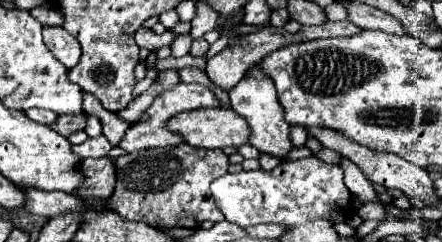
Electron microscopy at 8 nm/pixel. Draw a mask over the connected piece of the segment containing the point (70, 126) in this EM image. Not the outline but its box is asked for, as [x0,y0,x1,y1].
[52,113,88,137]

